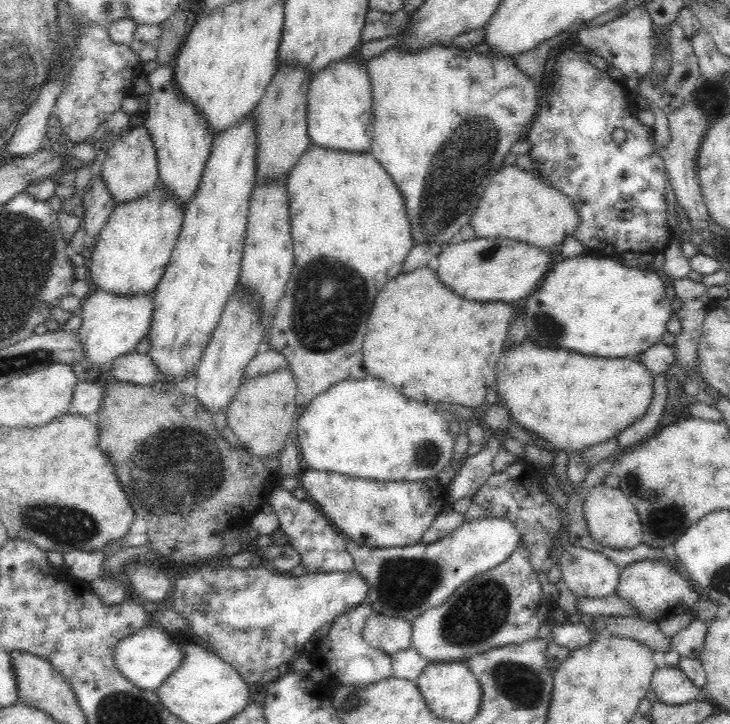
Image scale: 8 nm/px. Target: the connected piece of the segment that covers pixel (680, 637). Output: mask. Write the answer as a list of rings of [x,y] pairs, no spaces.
[[[695,618],[684,630],[672,636],[672,650],[682,658],[699,659],[707,631],[708,623]]]

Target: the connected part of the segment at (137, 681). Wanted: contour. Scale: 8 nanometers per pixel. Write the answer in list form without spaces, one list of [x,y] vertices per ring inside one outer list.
[[[150,625],[134,634],[129,634],[116,644],[113,649],[114,665],[121,676],[132,681],[137,688],[156,691],[180,665],[181,658],[184,657],[181,646],[175,635]]]

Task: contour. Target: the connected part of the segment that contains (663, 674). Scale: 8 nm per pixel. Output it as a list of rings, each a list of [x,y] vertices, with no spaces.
[[[664,666],[654,672],[651,688],[658,702],[680,706],[702,698],[702,690],[690,681],[678,667]]]

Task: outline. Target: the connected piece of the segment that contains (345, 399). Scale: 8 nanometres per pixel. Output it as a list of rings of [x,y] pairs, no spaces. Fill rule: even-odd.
[[[368,374],[358,380],[343,380],[332,384],[328,390],[316,395],[310,404],[304,406],[296,423],[300,454],[308,468],[386,482],[436,477],[448,467],[455,442],[450,436],[447,415],[433,406],[424,406],[402,396],[394,386]]]

